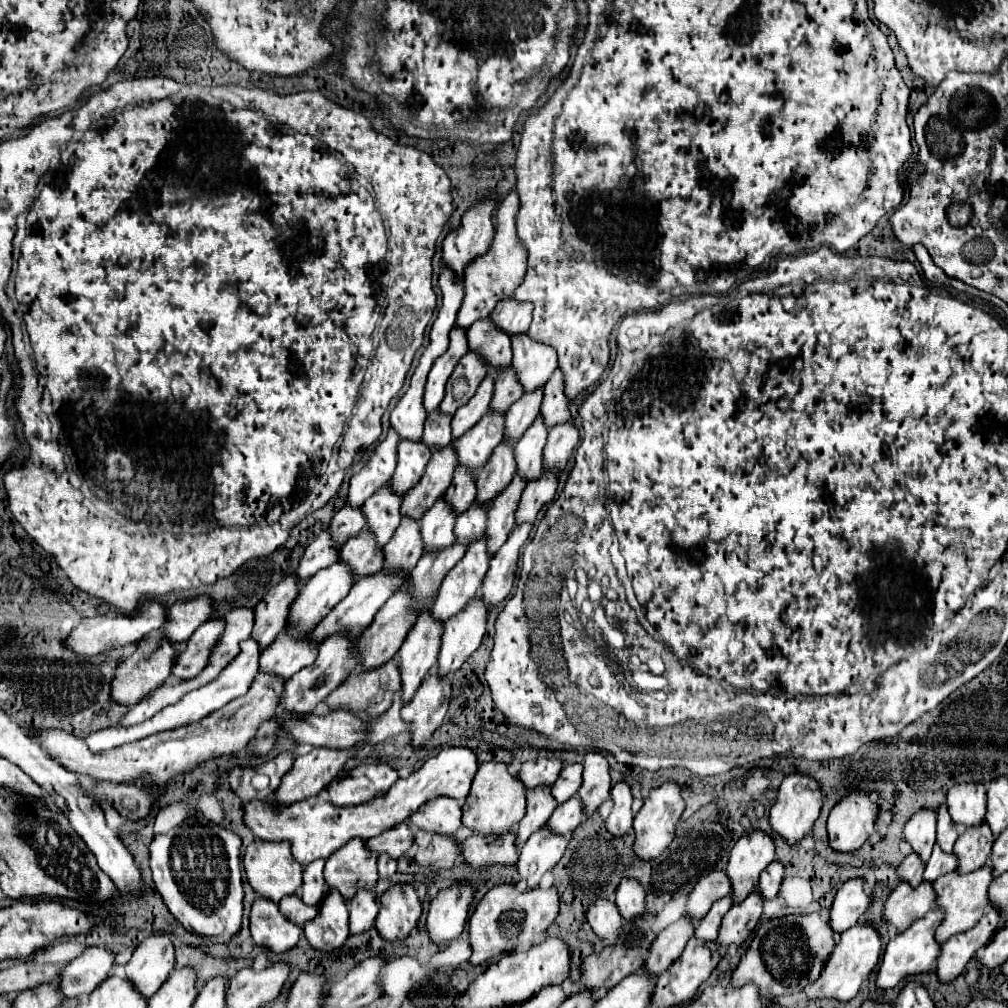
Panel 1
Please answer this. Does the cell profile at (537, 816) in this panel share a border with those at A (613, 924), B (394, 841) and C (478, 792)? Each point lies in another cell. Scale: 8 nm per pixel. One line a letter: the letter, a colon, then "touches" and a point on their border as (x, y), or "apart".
A: apart
B: apart
C: touches (525, 810)

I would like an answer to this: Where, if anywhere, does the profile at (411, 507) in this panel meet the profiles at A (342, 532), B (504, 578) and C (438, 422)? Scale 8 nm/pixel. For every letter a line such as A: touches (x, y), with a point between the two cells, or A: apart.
A: apart
B: apart
C: touches (442, 446)

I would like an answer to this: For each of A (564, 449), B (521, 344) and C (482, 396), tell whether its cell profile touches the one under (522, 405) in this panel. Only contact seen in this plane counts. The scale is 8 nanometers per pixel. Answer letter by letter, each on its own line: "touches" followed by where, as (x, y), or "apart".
A: apart
B: touches (534, 388)
C: apart

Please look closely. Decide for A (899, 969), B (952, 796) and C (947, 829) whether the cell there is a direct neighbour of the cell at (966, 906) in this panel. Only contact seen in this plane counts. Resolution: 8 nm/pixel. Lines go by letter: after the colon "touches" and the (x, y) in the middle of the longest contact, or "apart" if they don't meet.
A: touches (939, 925)
B: apart
C: apart

